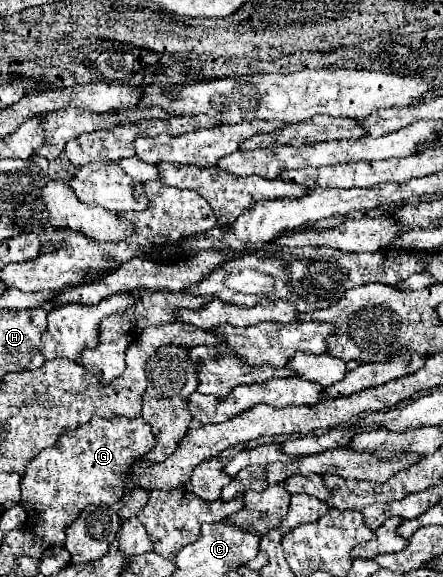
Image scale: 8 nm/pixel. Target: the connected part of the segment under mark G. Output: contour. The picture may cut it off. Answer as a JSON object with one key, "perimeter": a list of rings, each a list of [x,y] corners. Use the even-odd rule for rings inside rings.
{"perimeter":[[[94,417],[76,431],[62,433],[58,443],[42,451],[26,465],[22,475],[22,501],[28,519],[24,529],[50,541],[64,545],[66,527],[82,513],[86,505],[114,505],[126,491],[126,477],[132,463],[154,447],[150,425],[142,417],[136,419],[102,419]]]}

